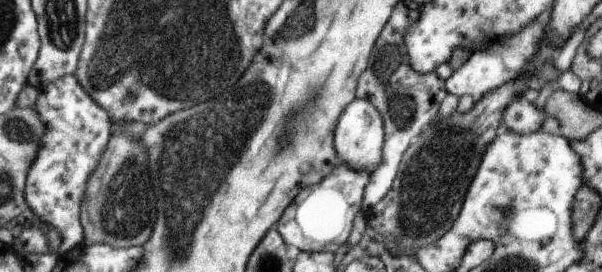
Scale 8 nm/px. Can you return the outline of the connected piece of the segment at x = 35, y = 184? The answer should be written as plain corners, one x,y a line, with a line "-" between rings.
72,74
60,76
42,86
38,90
34,108
47,130
41,136
37,158
29,166
24,188
25,202
35,218
41,220
41,225
53,226
59,232
61,243
57,253
65,254
84,240
80,206
83,205
88,179
100,164
113,124
108,111
89,98

